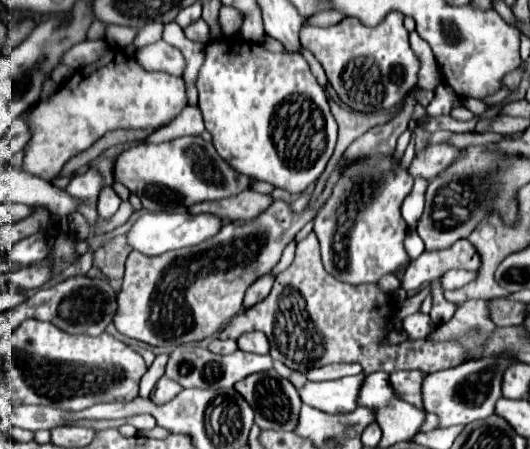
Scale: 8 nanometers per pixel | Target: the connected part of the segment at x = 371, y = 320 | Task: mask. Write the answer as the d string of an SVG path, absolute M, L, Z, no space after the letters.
M310 232L296 244L296 258L276 276L272 292L262 302L234 316L220 332L220 338L240 338L244 332L260 330L270 340L272 358L302 374L336 362L360 362L368 374L412 368L432 374L462 364L462 348L458 348L458 344L430 344L430 340L422 338L380 348L378 342L384 336L384 326L394 314L392 300L394 296L382 294L376 284L350 286L334 280L334 276L324 270L318 240L314 232Z

